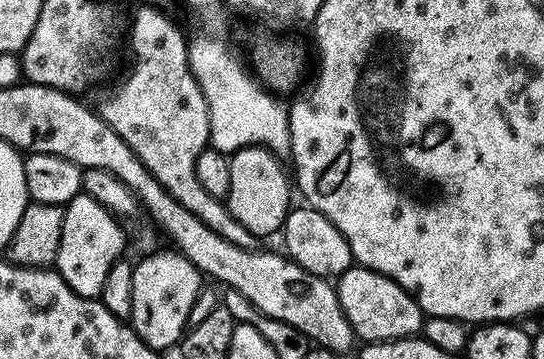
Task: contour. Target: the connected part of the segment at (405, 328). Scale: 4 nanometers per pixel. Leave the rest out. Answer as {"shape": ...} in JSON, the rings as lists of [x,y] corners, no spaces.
{"shape":[[[354,264],[334,282],[338,304],[361,343],[395,342],[398,338],[411,338],[421,333],[426,315],[394,280],[378,272]]]}

